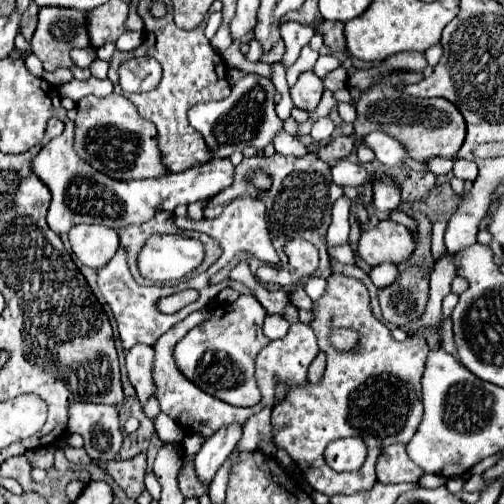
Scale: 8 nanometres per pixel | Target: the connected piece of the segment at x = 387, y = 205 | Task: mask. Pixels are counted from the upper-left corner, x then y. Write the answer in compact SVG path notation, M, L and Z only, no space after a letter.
M373 180L373 192L375 192L375 208L383 212L393 212L399 208L399 190L395 184L389 184L385 180Z

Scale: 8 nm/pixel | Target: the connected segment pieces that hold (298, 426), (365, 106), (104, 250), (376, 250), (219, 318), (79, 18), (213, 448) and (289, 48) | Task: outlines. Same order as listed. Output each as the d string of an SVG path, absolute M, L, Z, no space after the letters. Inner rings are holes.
M331 274L327 278L327 292L321 300L313 302L313 312L315 312L315 320L311 324L313 332L317 334L319 340L319 348L327 354L327 368L323 372L321 382L317 384L307 383L304 387L297 386L293 390L289 390L285 400L279 402L273 408L271 414L271 428L273 428L273 440L275 444L285 450L293 462L299 466L299 470L303 472L305 480L321 494L327 496L335 496L335 494L357 494L361 490L371 490L373 484L377 482L375 476L375 462L377 456L381 454L381 450L389 444L395 442L403 442L407 444L423 418L423 404L421 404L421 376L425 370L425 362L427 362L427 354L429 354L429 344L425 338L419 336L409 336L403 342L397 342L389 328L379 322L377 318L373 318L371 308L369 308L369 292L367 288L349 276L343 274ZM333 328L351 328L357 330L361 336L359 342L359 350L337 350L331 342L329 342L329 334ZM341 436L359 436L365 440L369 452L367 452L367 460L363 464L363 468L359 472L335 472L331 470L325 460L323 460L323 450L329 442L341 438Z
M393 70L387 76L381 76L375 84L371 84L361 94L361 98L355 106L357 108L355 132L351 136L341 136L341 138L335 138L335 140L327 142L315 154L327 164L341 162L351 154L351 150L355 148L355 142L359 142L367 134L379 130L379 132L389 134L395 140L401 140L409 148L411 158L415 158L417 162L427 164L433 158L455 158L455 154L463 146L463 140L465 140L465 134L467 134L465 120L463 120L461 112L457 110L457 106L453 102L449 102L445 98L419 100L419 98L409 98L405 94L399 94L395 90L395 84L401 84L405 74L417 74L417 72Z
M77 224L69 230L69 242L85 266L99 270L115 256L119 236L113 228L101 224Z
M381 220L377 226L361 234L357 252L369 266L377 266L383 262L403 264L413 256L415 240L403 224Z
M251 294L239 296L231 304L217 306L209 320L189 330L185 338L177 342L173 352L177 368L203 392L231 406L255 406L261 396L253 376L255 356L261 346L269 344L269 340L263 336L263 320L265 310Z
M41 8L39 24L31 38L33 54L43 62L47 72L65 66L71 68L69 50L89 46L85 30L85 12L65 8Z
M231 424L231 426L219 428L209 440L205 440L203 448L195 456L195 470L203 482L213 480L219 466L225 462L225 458L231 454L231 450L241 440L241 434L243 434L243 426Z
M289 21L280 25L280 34L285 44L285 54L282 62L289 69L300 55L301 49L315 35L318 24L306 27L298 22Z

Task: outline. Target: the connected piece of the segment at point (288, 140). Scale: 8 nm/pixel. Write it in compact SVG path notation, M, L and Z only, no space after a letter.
M281 130L275 136L273 144L275 144L275 150L283 156L305 156L309 152L307 146L297 136L289 136L285 130Z

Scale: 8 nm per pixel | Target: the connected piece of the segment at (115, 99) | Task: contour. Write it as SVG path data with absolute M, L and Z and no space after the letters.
M111 94L105 98L85 96L77 102L75 152L95 170L113 180L129 182L141 178L159 178L167 174L167 168L161 160L155 126L145 122L137 114L135 106L121 94Z

